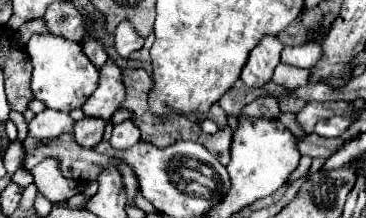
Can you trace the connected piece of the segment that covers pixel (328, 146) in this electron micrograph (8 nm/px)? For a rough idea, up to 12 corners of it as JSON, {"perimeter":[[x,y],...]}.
{"perimeter":[[319,134],[297,138],[301,156],[329,158],[345,142]]}

